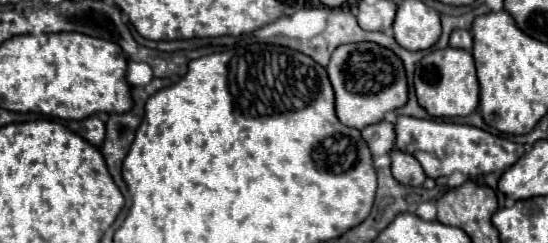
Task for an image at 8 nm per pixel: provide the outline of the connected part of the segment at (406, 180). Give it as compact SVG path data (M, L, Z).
M401 150L391 152L391 170L393 178L403 186L421 186L427 178L421 164L411 154Z

